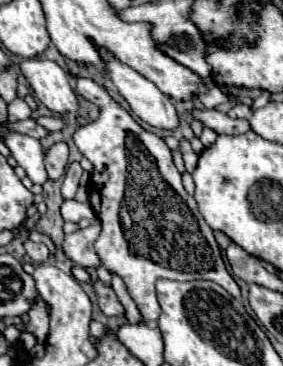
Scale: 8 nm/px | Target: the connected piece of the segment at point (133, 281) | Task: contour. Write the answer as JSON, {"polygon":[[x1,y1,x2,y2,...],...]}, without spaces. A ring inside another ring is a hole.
{"polygon":[[81,77,77,79,75,91,101,109,93,123,79,127,73,135,77,149,93,163,87,187,89,203,103,225,95,241,95,251,109,271,123,277,143,321,159,319,161,307,155,297,157,279,207,279,227,289,233,297,239,297,239,287,221,259,213,229,201,217,195,199,183,189,181,173,173,165,165,141,145,131,95,81]]}

